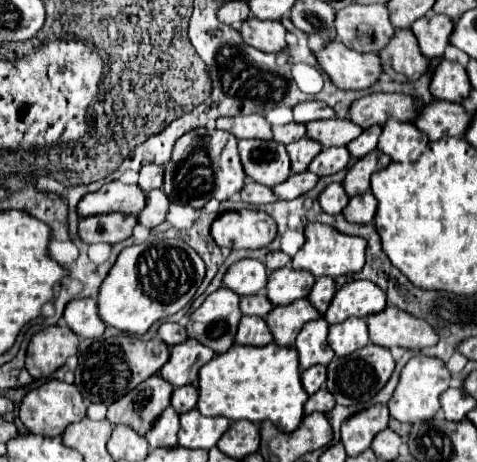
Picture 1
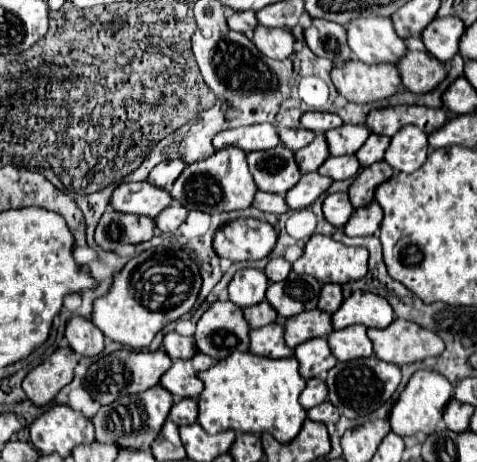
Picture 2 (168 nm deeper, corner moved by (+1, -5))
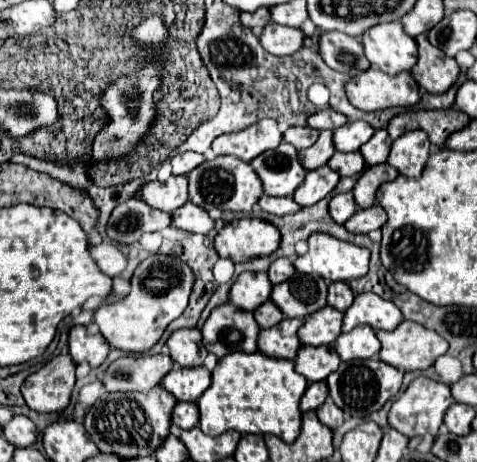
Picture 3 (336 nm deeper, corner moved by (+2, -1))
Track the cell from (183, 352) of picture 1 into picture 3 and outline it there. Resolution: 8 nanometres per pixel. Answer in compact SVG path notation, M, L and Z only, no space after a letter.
M174 367L164 379L162 385L178 401L198 401L198 397L210 387L210 371L200 367Z

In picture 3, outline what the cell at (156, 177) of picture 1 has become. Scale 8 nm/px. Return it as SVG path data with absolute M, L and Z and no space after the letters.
M176 153L170 157L172 175L188 175L188 171L192 171L202 161L204 161L204 155L200 153Z

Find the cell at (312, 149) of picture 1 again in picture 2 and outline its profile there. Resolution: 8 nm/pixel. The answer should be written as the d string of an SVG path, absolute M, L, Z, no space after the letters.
M317 135L311 145L303 147L295 153L295 161L297 161L301 173L317 171L327 157L329 157L329 147L325 143L325 135Z

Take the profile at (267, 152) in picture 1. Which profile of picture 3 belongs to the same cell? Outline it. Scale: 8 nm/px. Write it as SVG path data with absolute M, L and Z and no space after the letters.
M280 143L272 151L264 151L250 161L250 167L256 171L268 195L286 195L290 197L298 185L304 181L306 169L298 161L296 147Z

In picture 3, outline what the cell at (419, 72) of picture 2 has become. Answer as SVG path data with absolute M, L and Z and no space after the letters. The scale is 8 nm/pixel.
M418 35L416 45L418 63L410 71L412 77L428 93L444 93L460 73L458 63L452 57L444 55L444 51L440 51L438 47L432 47L426 35Z

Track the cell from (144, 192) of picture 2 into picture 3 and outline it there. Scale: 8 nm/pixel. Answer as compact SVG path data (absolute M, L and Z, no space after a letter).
M184 175L180 177L168 177L164 183L160 181L148 181L138 189L138 195L144 203L148 203L154 209L172 213L178 207L182 207L188 201L188 181Z

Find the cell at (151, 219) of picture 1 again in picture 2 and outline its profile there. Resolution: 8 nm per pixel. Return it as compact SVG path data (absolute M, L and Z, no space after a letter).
M175 203L157 217L157 229L161 233L175 233L187 221L187 215L189 215L189 211L185 207L181 207L181 203Z

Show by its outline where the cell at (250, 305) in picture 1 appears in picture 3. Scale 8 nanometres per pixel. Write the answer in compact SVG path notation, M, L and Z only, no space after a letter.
M268 299L266 303L262 303L256 311L254 311L254 319L256 323L262 327L262 329L268 329L268 327L274 327L276 323L280 323L280 319L284 319L282 311Z

